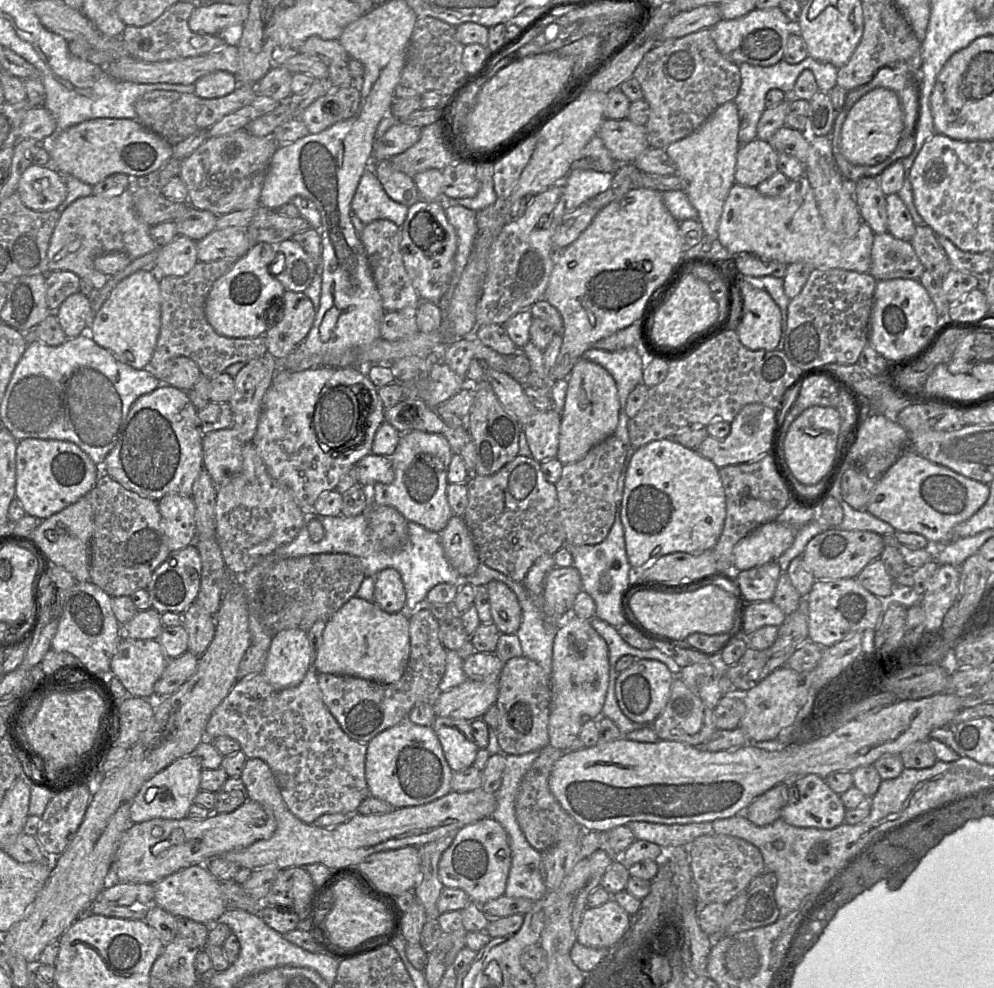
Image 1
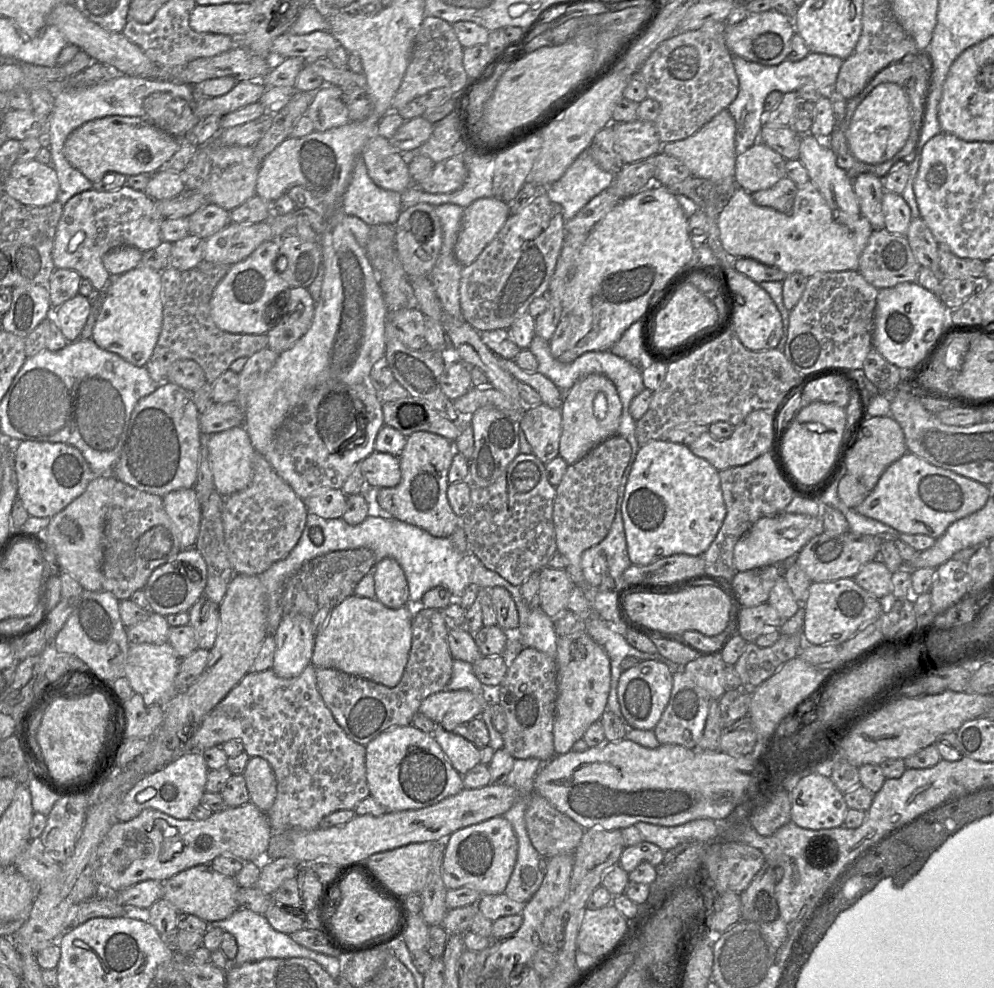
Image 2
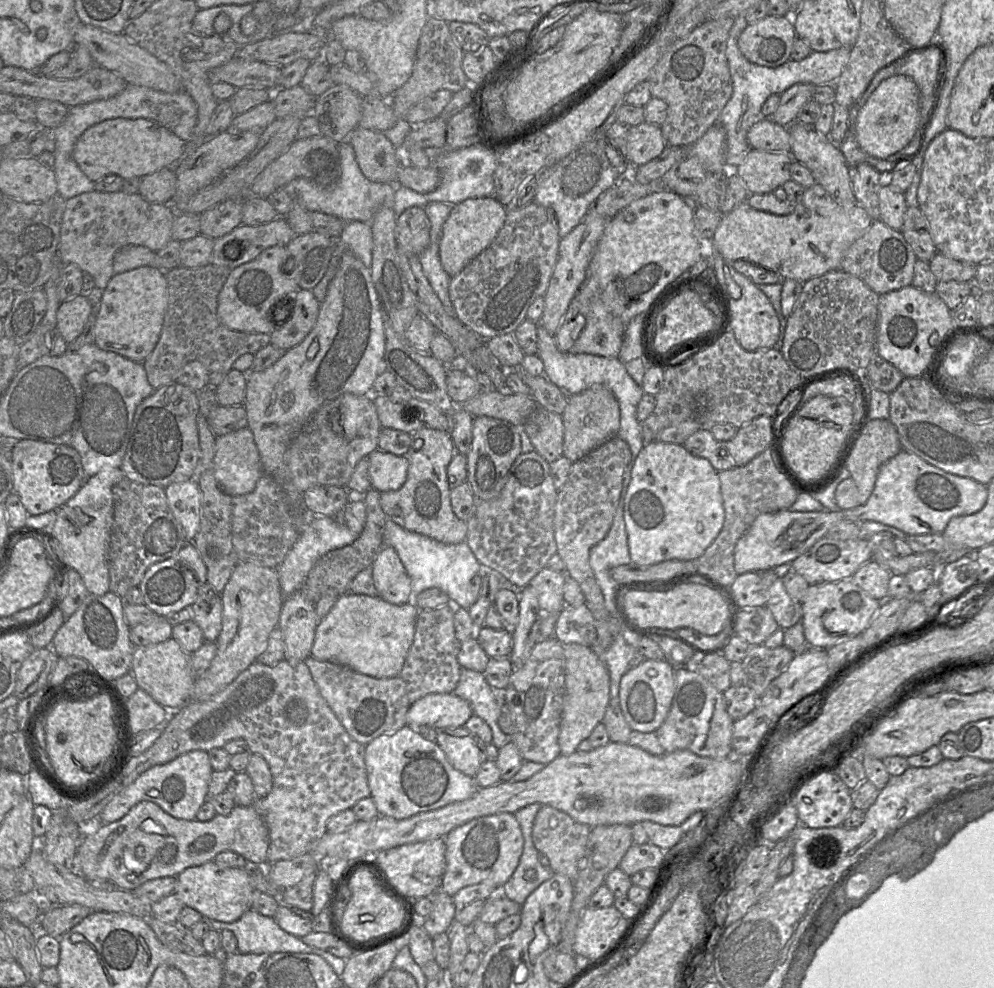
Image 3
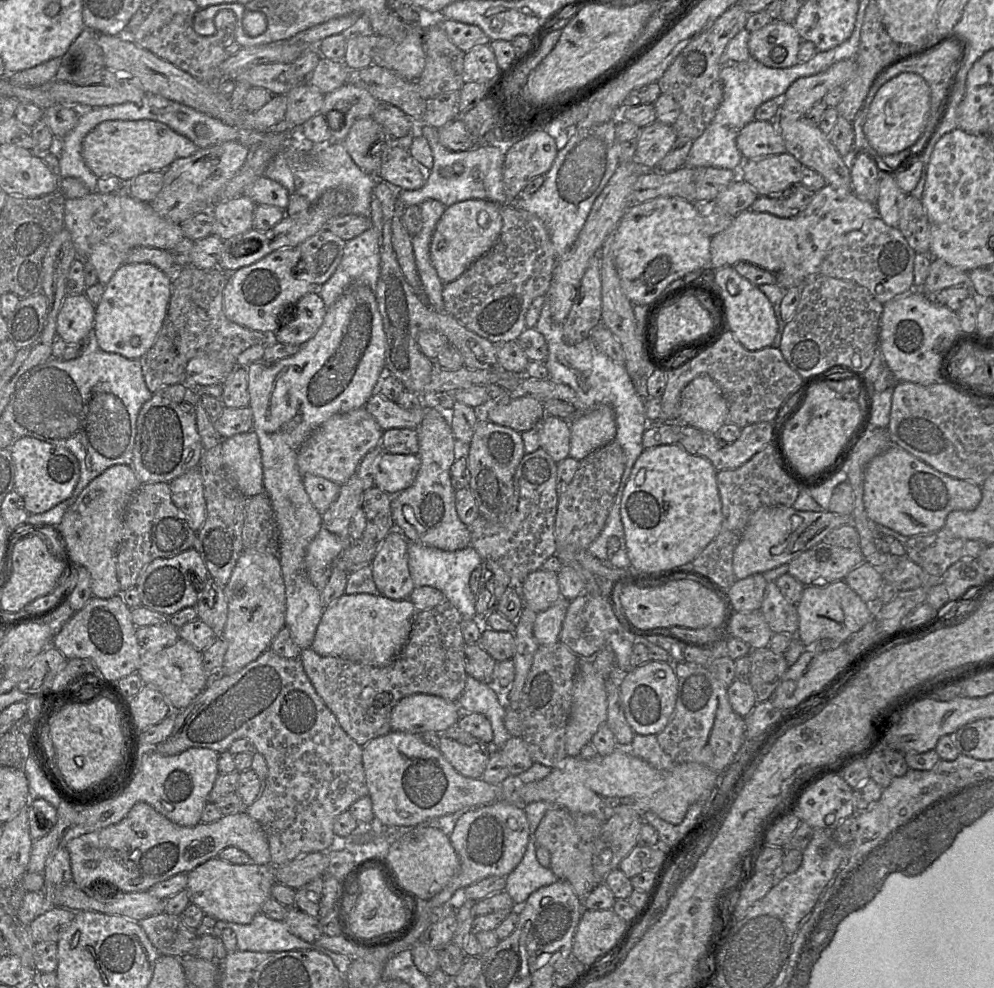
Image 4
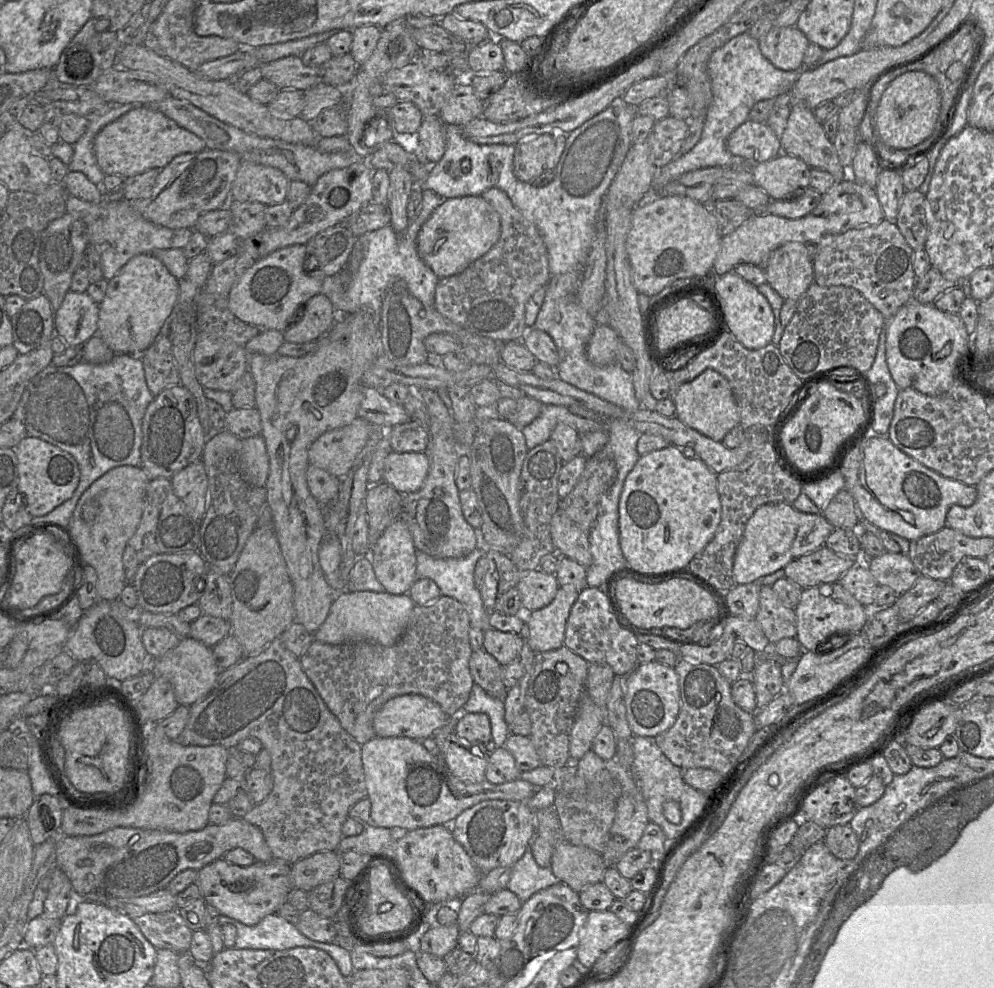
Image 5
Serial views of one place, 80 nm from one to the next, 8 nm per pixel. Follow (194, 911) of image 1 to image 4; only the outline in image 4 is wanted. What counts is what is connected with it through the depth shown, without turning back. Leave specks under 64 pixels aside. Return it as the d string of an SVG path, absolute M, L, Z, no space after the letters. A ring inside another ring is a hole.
M215 857L187 873L185 890L188 893L190 903L201 908L204 915L208 915L216 921L222 920L237 924L249 924L261 912L263 903L271 897L271 888L276 882L274 867L271 864L258 865L253 862L242 865L232 864Z

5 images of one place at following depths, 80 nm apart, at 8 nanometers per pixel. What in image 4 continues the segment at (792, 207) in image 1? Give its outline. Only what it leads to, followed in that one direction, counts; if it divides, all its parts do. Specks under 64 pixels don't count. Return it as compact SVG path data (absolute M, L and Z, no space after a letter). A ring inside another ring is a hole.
M826 184L815 192L808 206L794 217L780 218L750 209L738 213L728 228L711 237L710 266L716 270L724 266L733 266L737 262L749 262L775 273L785 268L796 269L809 279L819 274L821 262L828 249L833 247L834 240L850 231L860 229L867 220L876 216L878 213L875 204L859 198L852 190L837 189Z

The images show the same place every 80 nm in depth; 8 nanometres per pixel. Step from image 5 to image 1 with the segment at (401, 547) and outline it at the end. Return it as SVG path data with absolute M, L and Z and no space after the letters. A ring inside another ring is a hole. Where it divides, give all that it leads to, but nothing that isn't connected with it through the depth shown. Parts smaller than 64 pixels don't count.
M386 568L375 576L373 601L385 612L403 612L406 605L406 590L400 573Z

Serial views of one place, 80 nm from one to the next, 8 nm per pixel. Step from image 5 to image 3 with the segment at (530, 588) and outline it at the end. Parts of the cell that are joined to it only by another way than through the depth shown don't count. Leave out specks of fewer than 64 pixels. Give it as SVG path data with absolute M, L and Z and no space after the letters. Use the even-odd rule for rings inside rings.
M543 568L529 583L536 590L539 607L544 614L559 614L566 605L563 588L566 573Z

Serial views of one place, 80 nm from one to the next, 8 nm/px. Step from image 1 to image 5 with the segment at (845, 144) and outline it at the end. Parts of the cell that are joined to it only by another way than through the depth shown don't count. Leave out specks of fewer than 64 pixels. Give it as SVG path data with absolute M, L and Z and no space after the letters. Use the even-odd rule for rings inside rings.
M908 71L898 76L886 88L880 99L875 114L875 129L881 143L890 148L886 150L899 151L917 146L927 139L934 131L940 114L940 92L936 80L923 71Z

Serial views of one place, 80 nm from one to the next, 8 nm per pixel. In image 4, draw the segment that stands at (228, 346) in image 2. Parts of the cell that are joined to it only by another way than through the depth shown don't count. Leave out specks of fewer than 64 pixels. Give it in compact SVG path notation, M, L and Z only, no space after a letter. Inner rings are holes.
M187 265L172 278L171 296L163 324L153 345L138 359L145 384L151 393L156 392L161 387L184 381L185 367L193 357L208 357L221 364L231 364L236 363L239 354L249 347L269 345L273 342L274 333L264 333L246 328L230 321L225 316L223 311L223 290L231 273L220 268L198 269Z

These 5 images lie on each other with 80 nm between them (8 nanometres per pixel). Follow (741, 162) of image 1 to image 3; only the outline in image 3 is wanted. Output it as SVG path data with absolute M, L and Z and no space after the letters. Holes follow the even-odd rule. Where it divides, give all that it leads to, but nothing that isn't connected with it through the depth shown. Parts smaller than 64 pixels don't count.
M750 149L743 162L730 170L741 178L750 194L765 194L791 179L793 161L790 153Z

